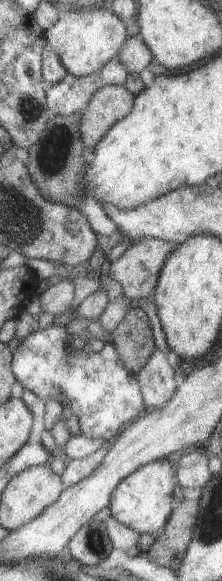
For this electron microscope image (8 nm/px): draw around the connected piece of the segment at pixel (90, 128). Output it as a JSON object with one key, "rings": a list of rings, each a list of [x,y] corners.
{"rings":[[[107,85],[95,92],[95,95],[89,100],[89,103],[82,111],[79,124],[79,132],[87,157],[86,163],[91,162],[90,155],[95,152],[97,144],[103,140],[103,136],[106,136],[109,128],[112,128],[113,124],[129,115],[134,104],[134,98],[134,95],[125,90],[124,86]]]}

